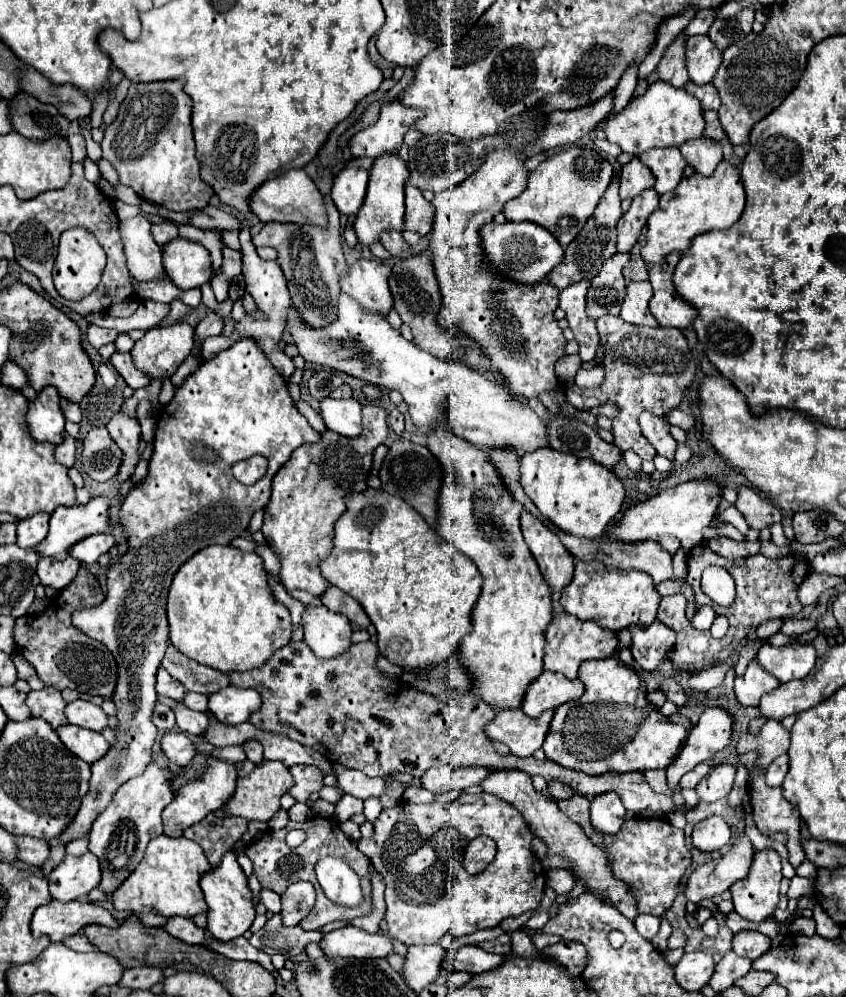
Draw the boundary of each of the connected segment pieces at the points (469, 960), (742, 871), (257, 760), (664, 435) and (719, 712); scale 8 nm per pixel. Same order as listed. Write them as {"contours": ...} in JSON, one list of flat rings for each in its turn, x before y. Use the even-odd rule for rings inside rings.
{"contours":[[[461,946,457,952,449,952,443,960,443,966,447,970,461,970,461,972,473,972,473,974,481,974,487,970,497,968,499,964,503,964,503,956,497,954,489,954,477,946]],[[739,836,733,850,727,856,721,856,717,864,703,864,697,866,685,886,685,896,689,902,699,904,705,898,713,898,723,894,731,888,735,880,747,876,751,860,753,860,753,846,747,836]],[[249,740,247,744,243,744,247,760,251,760,253,764,261,764,263,762,263,746,257,740]],[[643,412,643,416,639,416,639,424,641,424,643,436,651,442,651,446,657,450,657,454,661,454,673,462,677,442,669,434,667,420,663,416,651,416,651,412]],[[717,706,705,708,699,722,691,728,689,738,681,748,679,756,667,768,667,782,675,794,681,792,679,780,685,772,701,764,703,760,713,758,719,750,729,746,731,730,733,730,733,718,727,710]]]}

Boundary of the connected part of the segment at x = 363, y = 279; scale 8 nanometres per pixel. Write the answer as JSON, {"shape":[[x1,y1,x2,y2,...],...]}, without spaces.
{"shape":[[359,260,349,266,349,274,341,278,341,290,351,296,367,312,387,318,393,308,387,278,391,268,379,260]]}

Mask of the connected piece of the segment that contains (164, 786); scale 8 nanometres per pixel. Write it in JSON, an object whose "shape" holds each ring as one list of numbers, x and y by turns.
{"shape":[[151,762,145,774,125,782,115,794,113,802,105,808,105,812,97,816,89,834,89,850,101,862,103,876,101,876,99,890,105,892,107,898,113,896,115,888,123,884,123,880,127,880,127,874,131,874,133,868,143,860,147,842,163,834,161,812,171,800,173,800,173,794,165,778,165,772]]}

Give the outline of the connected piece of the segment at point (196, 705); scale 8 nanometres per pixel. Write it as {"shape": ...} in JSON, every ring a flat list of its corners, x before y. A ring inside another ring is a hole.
{"shape":[[187,692,183,704,187,708,199,710,199,712,207,712,207,696,205,694,197,694,197,692]]}

